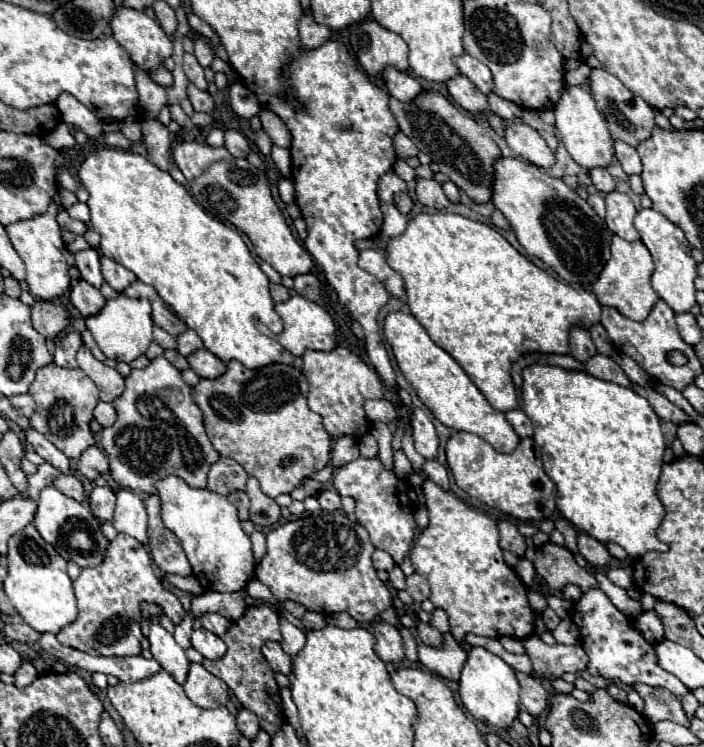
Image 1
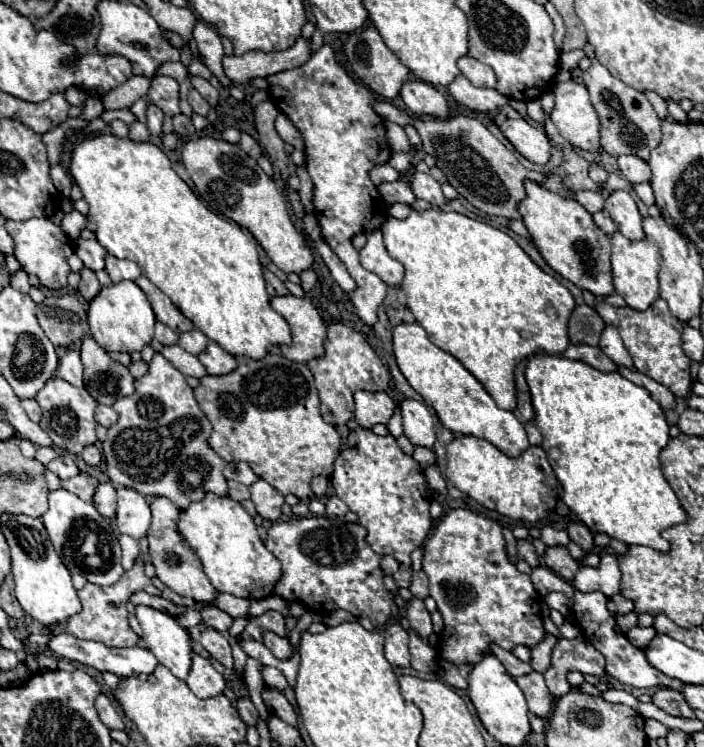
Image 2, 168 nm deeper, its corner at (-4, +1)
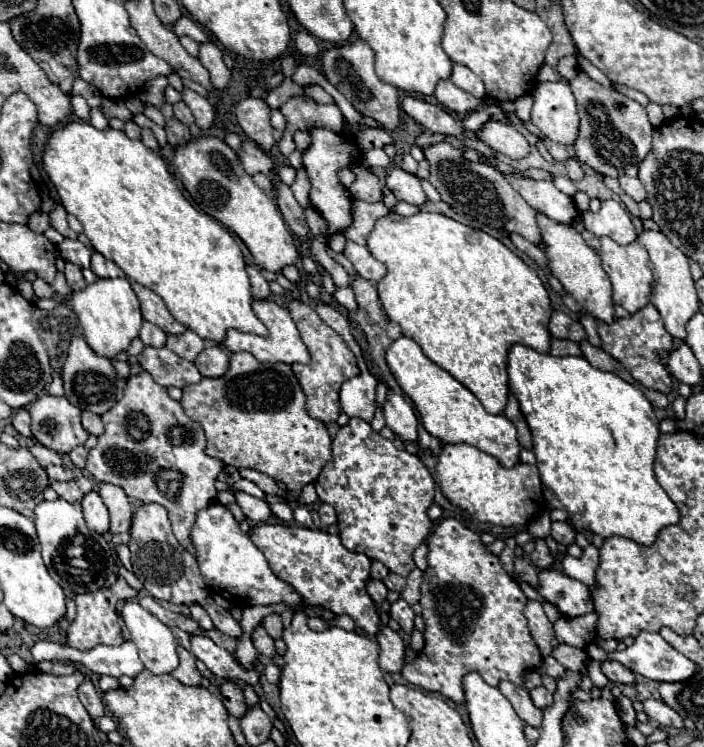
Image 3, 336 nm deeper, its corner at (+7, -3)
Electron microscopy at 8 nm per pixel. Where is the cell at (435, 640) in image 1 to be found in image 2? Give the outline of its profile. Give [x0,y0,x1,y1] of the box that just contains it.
[406,598,432,638]

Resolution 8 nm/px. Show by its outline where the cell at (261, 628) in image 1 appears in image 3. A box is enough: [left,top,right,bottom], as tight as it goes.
[263,614,283,638]

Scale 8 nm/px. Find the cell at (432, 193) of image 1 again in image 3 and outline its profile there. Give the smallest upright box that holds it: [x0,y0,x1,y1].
[385,168,427,206]

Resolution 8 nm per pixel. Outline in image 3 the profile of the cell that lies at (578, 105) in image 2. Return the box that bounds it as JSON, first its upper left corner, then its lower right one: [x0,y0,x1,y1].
[531,80,579,144]

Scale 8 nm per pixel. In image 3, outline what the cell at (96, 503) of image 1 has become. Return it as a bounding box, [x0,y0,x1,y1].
[81,492,109,536]

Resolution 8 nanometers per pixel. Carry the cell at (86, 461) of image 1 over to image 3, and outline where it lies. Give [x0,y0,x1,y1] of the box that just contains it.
[69,446,87,470]

